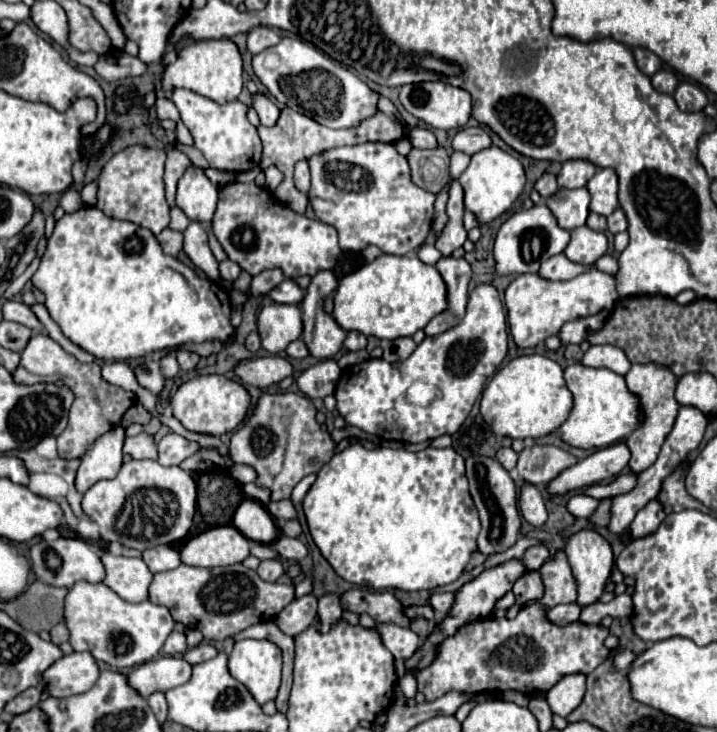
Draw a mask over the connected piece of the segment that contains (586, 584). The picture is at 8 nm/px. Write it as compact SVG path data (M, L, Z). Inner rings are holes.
M583 529L567 541L565 553L577 583L575 603L579 603L579 607L587 607L601 597L611 575L615 561L611 545L599 533Z

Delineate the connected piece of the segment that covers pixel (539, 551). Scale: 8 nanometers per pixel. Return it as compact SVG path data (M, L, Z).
M533 545L533 547L525 549L525 553L523 553L523 557L521 557L521 563L527 567L527 571L535 571L535 569L539 569L539 567L545 563L547 557L549 557L547 547L543 547L543 545Z

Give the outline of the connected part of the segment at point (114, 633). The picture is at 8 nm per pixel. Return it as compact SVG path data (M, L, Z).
M79 581L69 589L65 597L65 623L71 631L69 643L73 645L75 651L89 651L97 661L105 661L117 669L129 669L129 667L151 661L161 651L167 635L173 631L173 625L175 625L167 607L153 605L151 601L127 603L115 591L111 591L105 583L87 583L87 581Z

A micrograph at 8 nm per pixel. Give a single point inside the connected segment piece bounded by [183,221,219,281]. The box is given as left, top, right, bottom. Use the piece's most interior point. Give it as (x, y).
(196, 246)

